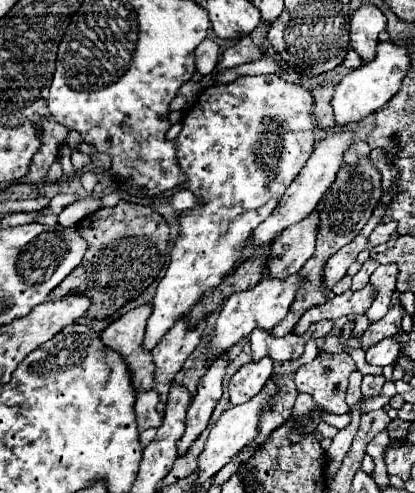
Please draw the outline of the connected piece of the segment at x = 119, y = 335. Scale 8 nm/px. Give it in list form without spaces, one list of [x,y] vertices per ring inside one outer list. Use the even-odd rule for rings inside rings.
[[[139,306],[121,316],[119,320],[111,322],[109,328],[101,334],[101,342],[125,358],[125,364],[133,376],[135,394],[153,388],[155,364],[151,352],[145,352],[141,346],[149,316],[151,316],[151,306]]]

